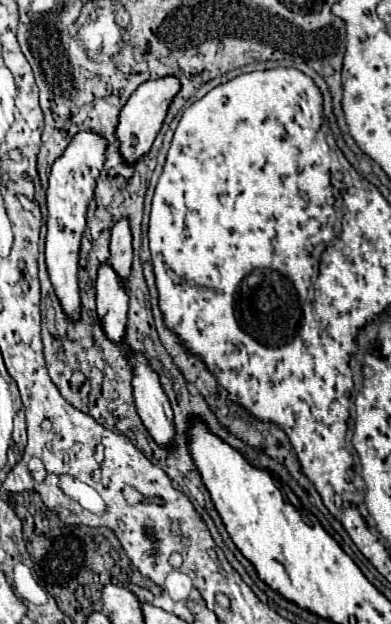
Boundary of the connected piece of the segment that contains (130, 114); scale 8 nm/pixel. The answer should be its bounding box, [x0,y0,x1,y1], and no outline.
[116,76,180,164]

